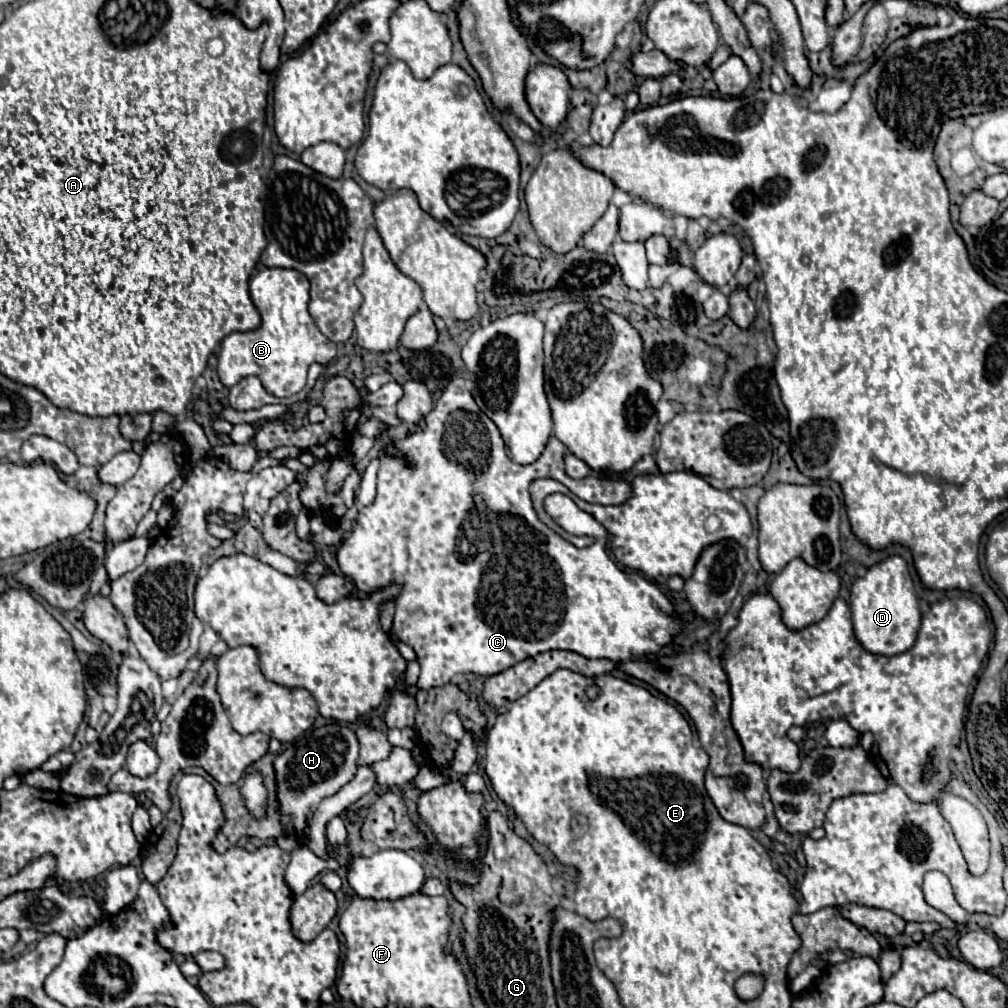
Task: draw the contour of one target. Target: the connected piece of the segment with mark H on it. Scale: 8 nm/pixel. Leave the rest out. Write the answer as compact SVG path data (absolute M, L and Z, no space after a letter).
M326 724L322 728L308 730L304 736L300 736L292 744L288 744L286 750L276 756L276 760L274 760L276 800L278 800L278 818L280 818L280 826L282 826L284 832L296 834L298 838L308 836L312 816L314 816L318 804L324 798L336 794L344 784L348 784L354 778L354 774L358 770L358 764L356 764L358 762L358 752L360 752L358 738L346 724Z

